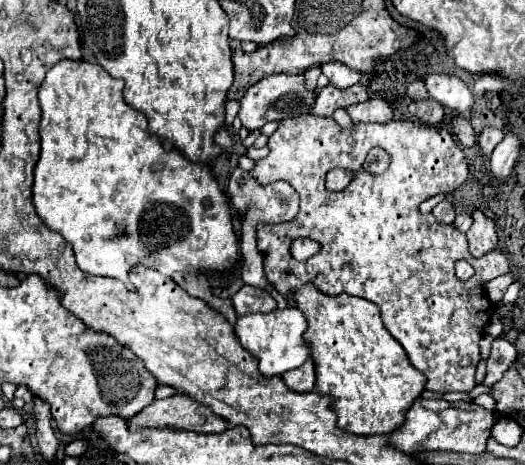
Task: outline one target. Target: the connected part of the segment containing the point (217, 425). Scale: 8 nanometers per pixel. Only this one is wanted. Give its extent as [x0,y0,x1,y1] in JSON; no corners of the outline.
[128,395,226,433]

